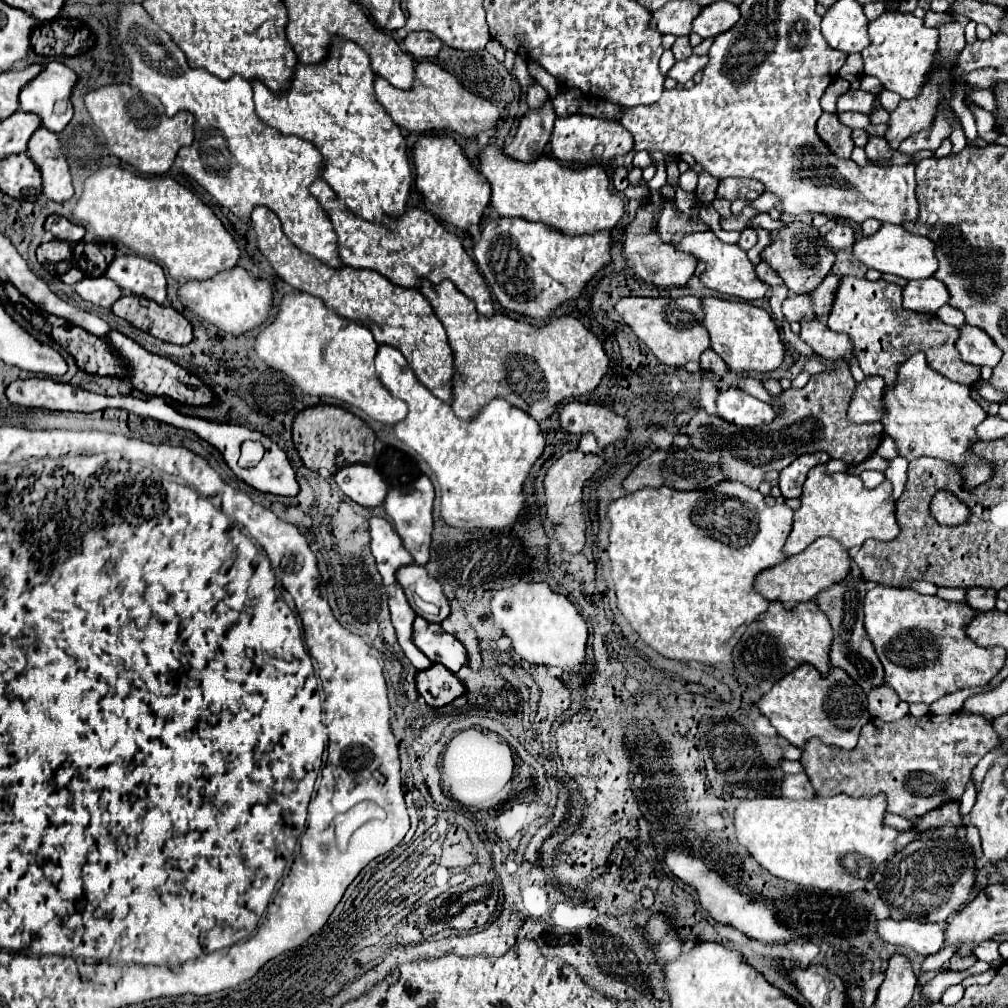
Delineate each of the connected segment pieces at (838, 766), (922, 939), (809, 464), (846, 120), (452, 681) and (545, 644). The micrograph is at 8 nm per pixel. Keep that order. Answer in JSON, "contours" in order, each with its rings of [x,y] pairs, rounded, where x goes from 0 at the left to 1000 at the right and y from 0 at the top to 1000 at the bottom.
{"contours":[[[[898,709],[896,713],[886,717],[878,717],[868,711],[856,721],[852,737],[846,745],[838,747],[834,743],[820,741],[814,735],[803,735],[803,739],[799,739],[797,743],[795,757],[814,791],[826,791],[826,787],[838,787],[842,791],[866,791],[870,787],[878,787],[882,807],[894,809],[898,813],[910,813],[924,803],[938,799],[939,795],[951,795],[969,755],[977,751],[983,743],[987,743],[987,739],[991,739],[991,729],[987,727],[985,719],[973,709]]],[[[886,914],[870,916],[872,928],[884,938],[896,938],[916,949],[928,947],[938,938],[939,916],[912,916],[912,914]]],[[[813,447],[813,449],[801,449],[801,451],[793,453],[789,459],[785,459],[781,465],[777,465],[777,469],[773,473],[775,491],[779,495],[791,495],[795,491],[795,485],[797,485],[797,479],[799,479],[803,465],[807,465],[809,461],[820,459],[822,455],[824,453],[820,449]]],[[[840,110],[840,112],[830,112],[832,120],[844,128],[850,128],[850,126],[860,126],[862,124],[862,114],[856,114],[856,112],[848,112],[848,110]]],[[[430,660],[420,668],[414,668],[414,686],[428,701],[445,699],[449,693],[457,691],[463,684],[451,672],[451,668],[443,668],[439,660]]],[[[513,578],[491,588],[487,596],[491,618],[509,636],[511,648],[525,658],[555,662],[561,668],[576,668],[582,656],[582,620],[568,598],[545,584],[543,578]]]]}

